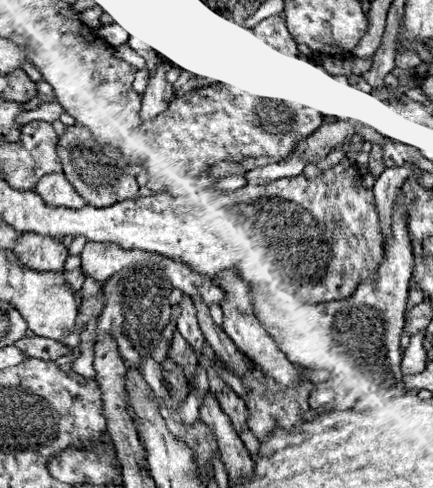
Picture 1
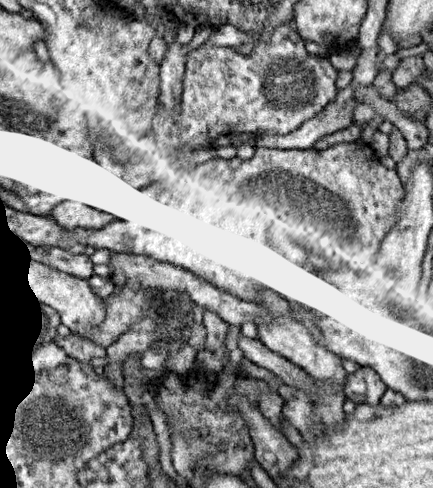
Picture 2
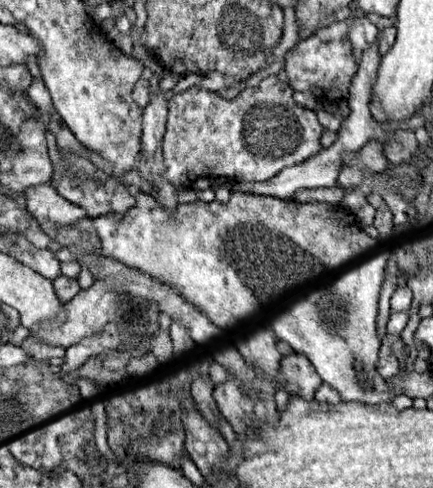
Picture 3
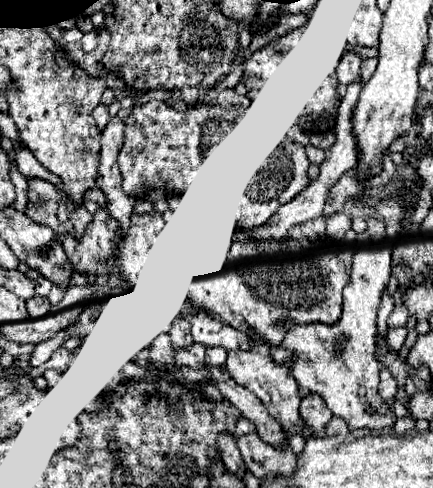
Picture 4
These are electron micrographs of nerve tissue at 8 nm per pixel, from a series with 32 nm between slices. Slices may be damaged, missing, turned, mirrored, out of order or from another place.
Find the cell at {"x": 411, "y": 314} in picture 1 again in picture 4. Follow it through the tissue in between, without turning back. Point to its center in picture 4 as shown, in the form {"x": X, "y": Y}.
{"x": 398, "y": 318}

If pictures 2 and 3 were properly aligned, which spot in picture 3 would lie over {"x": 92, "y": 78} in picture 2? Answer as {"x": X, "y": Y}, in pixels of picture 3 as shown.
{"x": 78, "y": 104}

